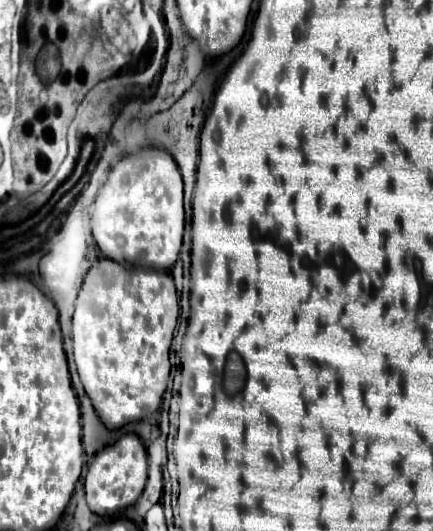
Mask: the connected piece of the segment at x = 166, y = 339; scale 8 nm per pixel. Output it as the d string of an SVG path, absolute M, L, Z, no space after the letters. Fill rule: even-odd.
M99 259L89 269L73 315L73 355L79 379L107 429L141 421L161 407L177 317L179 303L171 273L133 271L111 259Z

